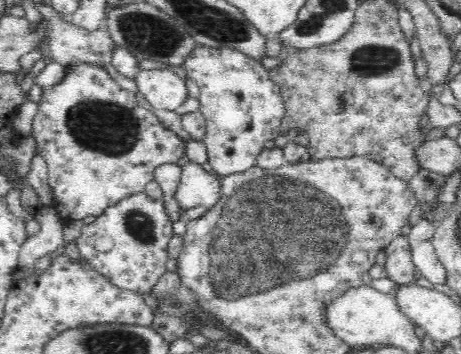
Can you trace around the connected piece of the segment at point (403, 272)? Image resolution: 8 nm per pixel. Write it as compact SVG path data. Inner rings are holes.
M401 233L393 238L383 250L385 252L385 272L396 285L414 283L417 271L412 262L410 245L407 236Z

